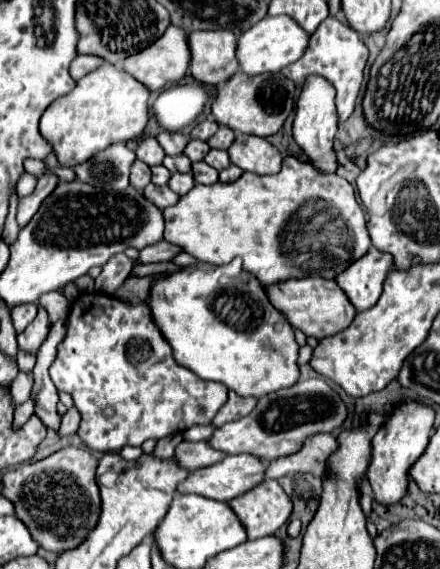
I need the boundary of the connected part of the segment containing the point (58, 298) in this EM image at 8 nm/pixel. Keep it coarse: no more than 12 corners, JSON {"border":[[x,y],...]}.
{"border":[[58,291],[40,297],[50,323],[64,319],[70,301]]}

